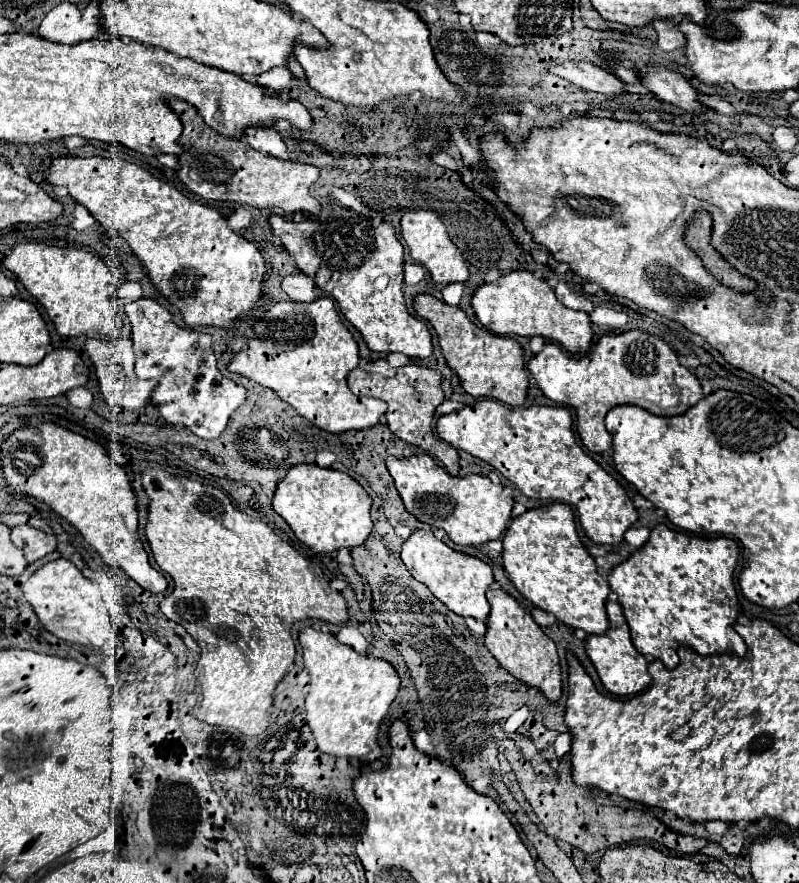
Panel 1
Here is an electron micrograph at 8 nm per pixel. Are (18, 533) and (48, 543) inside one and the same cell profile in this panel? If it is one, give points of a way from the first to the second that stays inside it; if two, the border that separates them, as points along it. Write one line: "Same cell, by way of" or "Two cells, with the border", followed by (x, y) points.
Same cell, by way of (33, 539)

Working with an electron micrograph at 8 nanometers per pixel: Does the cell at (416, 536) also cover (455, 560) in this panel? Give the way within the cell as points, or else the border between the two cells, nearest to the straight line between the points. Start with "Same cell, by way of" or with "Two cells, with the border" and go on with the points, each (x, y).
Same cell, by way of (433, 555)

